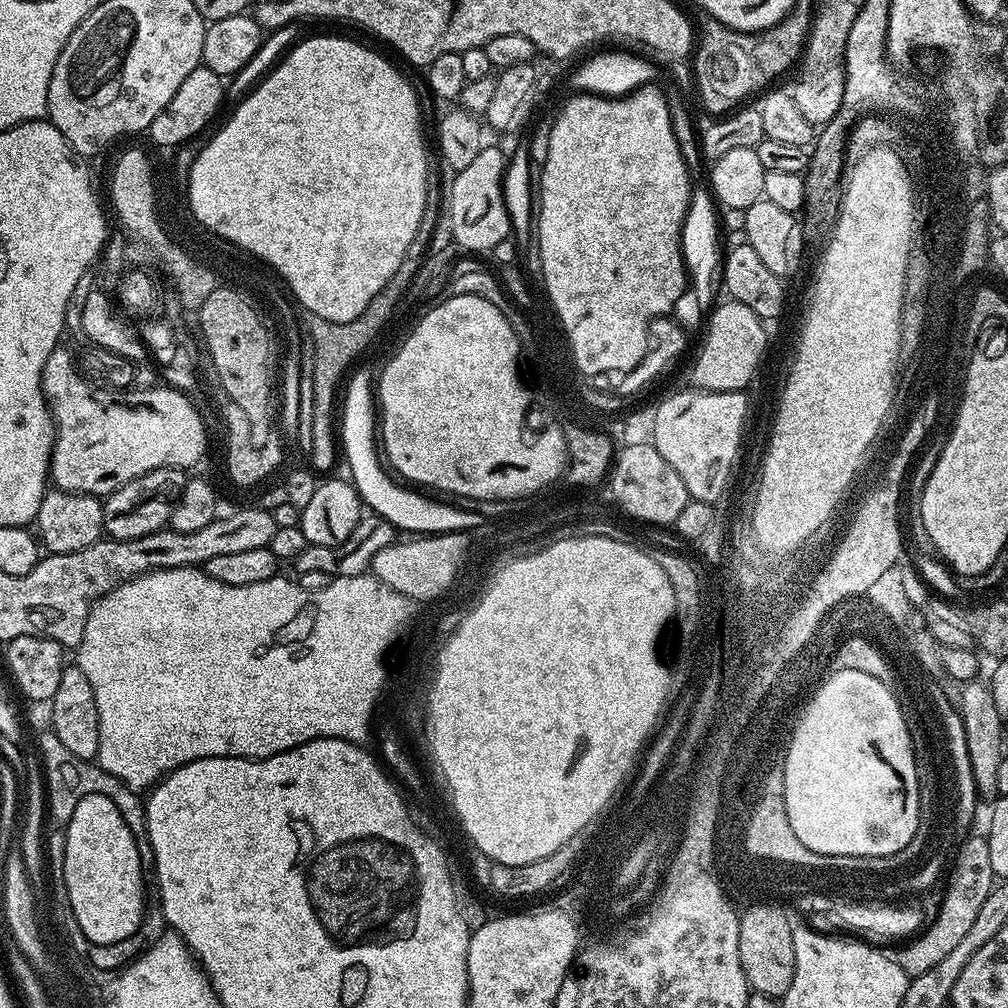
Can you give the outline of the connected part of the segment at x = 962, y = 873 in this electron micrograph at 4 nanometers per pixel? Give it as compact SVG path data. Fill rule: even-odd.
M969 835L959 847L955 849L954 860L956 865L951 865L952 877L948 880L948 889L944 892L944 901L932 920L932 925L925 927L915 938L909 939L908 944L900 953L895 953L894 959L902 966L902 970L910 978L926 974L930 970L928 958L934 958L934 942L950 942L950 938L958 938L962 942L960 924L966 924L964 932L970 930L974 918L978 918L978 910L982 910L982 902L992 892L994 877L990 868L990 846L987 835ZM917 939L917 940L916 940Z

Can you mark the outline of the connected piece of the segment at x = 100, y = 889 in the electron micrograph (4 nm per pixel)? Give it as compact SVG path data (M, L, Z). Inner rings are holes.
M115 796L80 800L80 808L74 809L72 833L66 842L66 866L68 888L72 888L72 904L76 904L75 916L80 916L84 932L92 940L122 942L124 929L124 900L129 906L140 898L140 864L136 864L139 843L132 840L134 828L125 823L122 812L114 807Z

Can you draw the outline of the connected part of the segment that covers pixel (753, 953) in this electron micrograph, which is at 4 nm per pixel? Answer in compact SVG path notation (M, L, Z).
M752 902L745 912L739 913L738 958L742 958L742 970L748 979L748 987L753 992L767 996L782 997L790 990L794 978L794 938L793 921L776 902Z

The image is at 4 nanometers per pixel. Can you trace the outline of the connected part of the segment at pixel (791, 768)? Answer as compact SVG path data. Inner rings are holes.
M859 670L833 671L825 679L821 679L818 687L811 693L810 699L803 707L803 717L798 729L793 732L794 742L789 746L792 754L788 763L788 792L786 797L786 815L790 820L790 827L798 834L799 841L804 846L810 846L810 850L824 855L862 855L867 857L888 856L898 854L913 838L919 824L919 778L916 769L915 750L912 740L904 736L904 724L900 721L899 702L896 696L886 686L872 677L870 674Z

